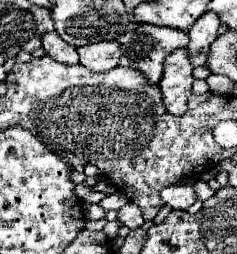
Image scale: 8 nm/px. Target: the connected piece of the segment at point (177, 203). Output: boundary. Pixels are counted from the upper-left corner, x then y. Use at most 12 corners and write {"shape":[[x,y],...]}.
{"shape":[[193,184],[163,188],[161,198],[175,210],[187,210],[197,200]]}

